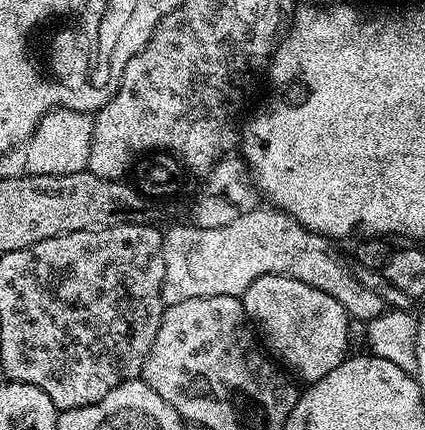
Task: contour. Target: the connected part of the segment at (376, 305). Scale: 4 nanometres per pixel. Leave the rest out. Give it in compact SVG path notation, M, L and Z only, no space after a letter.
M261 205L256 210L238 217L238 221L230 221L230 225L222 225L222 229L202 229L185 225L172 227L164 231L164 302L171 305L178 301L190 301L194 297L222 297L223 295L243 296L254 281L263 275L289 275L298 281L306 281L306 285L314 285L314 289L322 289L322 293L330 293L338 305L352 319L372 320L386 311L386 304L378 293L370 293L358 281L355 270L344 264L342 256L336 252L337 244L329 240L327 235L319 235L306 229L294 217L285 211L277 211L271 205Z

